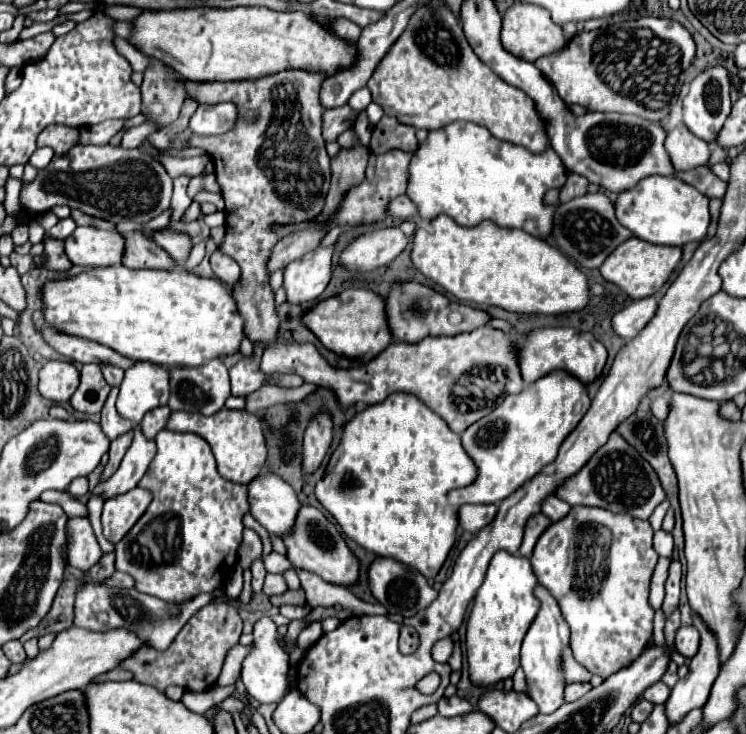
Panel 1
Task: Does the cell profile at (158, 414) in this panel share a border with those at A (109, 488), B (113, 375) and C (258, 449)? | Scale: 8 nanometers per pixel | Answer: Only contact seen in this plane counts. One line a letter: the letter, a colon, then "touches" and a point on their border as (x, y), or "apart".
A: touches (144, 434)
B: apart
C: touches (167, 419)

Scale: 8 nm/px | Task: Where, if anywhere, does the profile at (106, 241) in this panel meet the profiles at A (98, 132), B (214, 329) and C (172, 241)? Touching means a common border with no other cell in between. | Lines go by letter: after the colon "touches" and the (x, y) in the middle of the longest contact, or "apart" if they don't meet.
A: apart
B: touches (107, 265)
C: apart

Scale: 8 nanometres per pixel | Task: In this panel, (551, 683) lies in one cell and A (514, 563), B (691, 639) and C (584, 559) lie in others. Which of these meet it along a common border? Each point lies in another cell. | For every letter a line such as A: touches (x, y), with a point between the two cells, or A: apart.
A: touches (530, 624)
B: apart
C: touches (559, 610)

